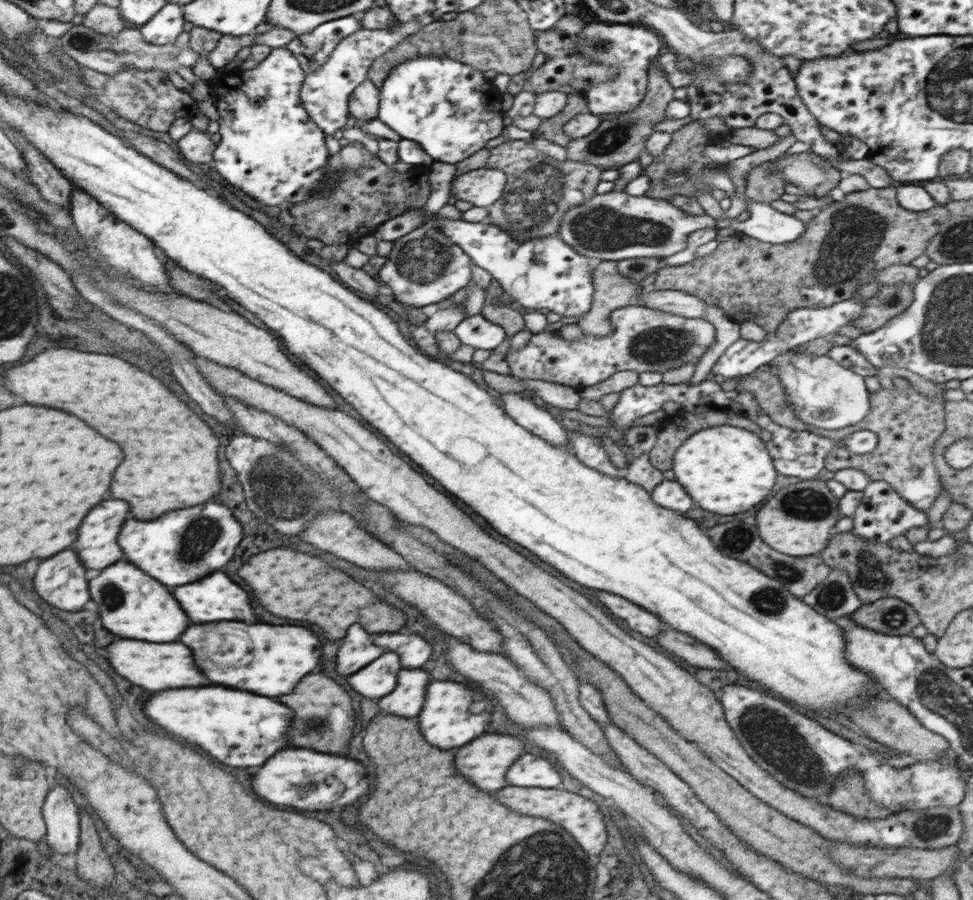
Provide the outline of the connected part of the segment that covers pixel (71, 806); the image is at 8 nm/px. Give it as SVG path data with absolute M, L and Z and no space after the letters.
M56 783L54 789L49 790L43 804L43 818L46 820L48 846L58 854L74 854L78 851L78 834L81 834L81 818L78 818L78 806L74 804L70 792Z

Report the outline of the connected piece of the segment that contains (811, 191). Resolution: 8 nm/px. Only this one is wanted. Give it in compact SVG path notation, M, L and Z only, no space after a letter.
M810 150L800 154L784 153L775 160L765 163L784 182L791 182L802 193L816 198L826 196L832 188L836 188L844 176L831 162Z

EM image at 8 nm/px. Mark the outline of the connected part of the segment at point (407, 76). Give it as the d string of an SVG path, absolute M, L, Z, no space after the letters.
M439 55L409 59L395 66L379 89L377 118L403 139L418 142L435 161L455 165L504 130L502 93L484 73Z

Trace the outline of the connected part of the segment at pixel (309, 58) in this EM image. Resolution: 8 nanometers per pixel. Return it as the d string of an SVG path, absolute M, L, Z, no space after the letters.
M351 15L325 22L312 32L297 35L286 48L292 52L305 74L317 71L326 62L334 47L350 34L361 29L361 20Z

